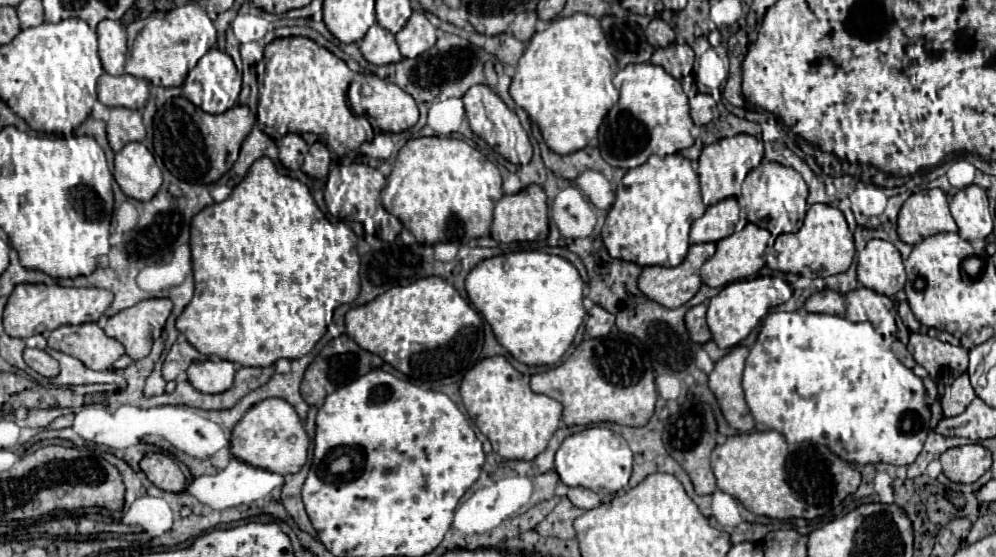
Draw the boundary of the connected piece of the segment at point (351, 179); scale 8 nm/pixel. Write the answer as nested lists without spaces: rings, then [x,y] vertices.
[[[332,163],[327,176],[324,200],[328,205],[328,211],[336,219],[346,223],[358,221],[368,235],[375,234],[376,227],[376,235],[382,237],[382,241],[394,241],[402,231],[402,223],[398,217],[388,213],[381,203],[380,194],[384,185],[386,185],[386,177],[378,169],[372,169],[364,163],[352,163],[352,165]]]

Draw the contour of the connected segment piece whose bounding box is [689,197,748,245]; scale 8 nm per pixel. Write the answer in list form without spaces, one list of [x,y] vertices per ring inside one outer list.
[[[729,197],[708,207],[706,213],[692,223],[689,243],[700,244],[716,243],[734,232],[741,231],[748,223],[747,219],[741,219],[738,201],[735,197]]]

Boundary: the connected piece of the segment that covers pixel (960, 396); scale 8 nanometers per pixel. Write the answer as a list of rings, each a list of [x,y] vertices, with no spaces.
[[[960,375],[950,387],[948,391],[944,393],[942,397],[942,411],[944,411],[944,417],[954,417],[954,415],[960,415],[968,403],[976,397],[970,381],[968,381],[968,375]]]

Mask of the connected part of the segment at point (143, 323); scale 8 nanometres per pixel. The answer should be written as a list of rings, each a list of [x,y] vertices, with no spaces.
[[[170,299],[140,301],[138,305],[110,317],[104,331],[108,337],[120,341],[134,361],[144,359],[150,353],[152,343],[160,337],[170,311]]]

